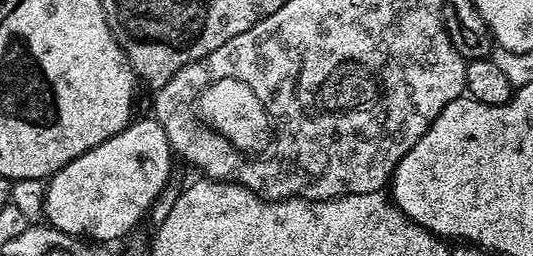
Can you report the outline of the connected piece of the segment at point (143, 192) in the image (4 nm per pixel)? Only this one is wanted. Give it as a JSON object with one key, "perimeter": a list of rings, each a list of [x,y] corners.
{"perimeter":[[[154,118],[148,120],[132,119],[113,138],[93,146],[85,154],[73,158],[63,169],[50,177],[45,184],[45,220],[48,220],[59,232],[68,232],[71,236],[88,236],[91,240],[119,240],[134,233],[139,223],[143,224],[154,199],[169,184],[173,153],[171,143]]]}

